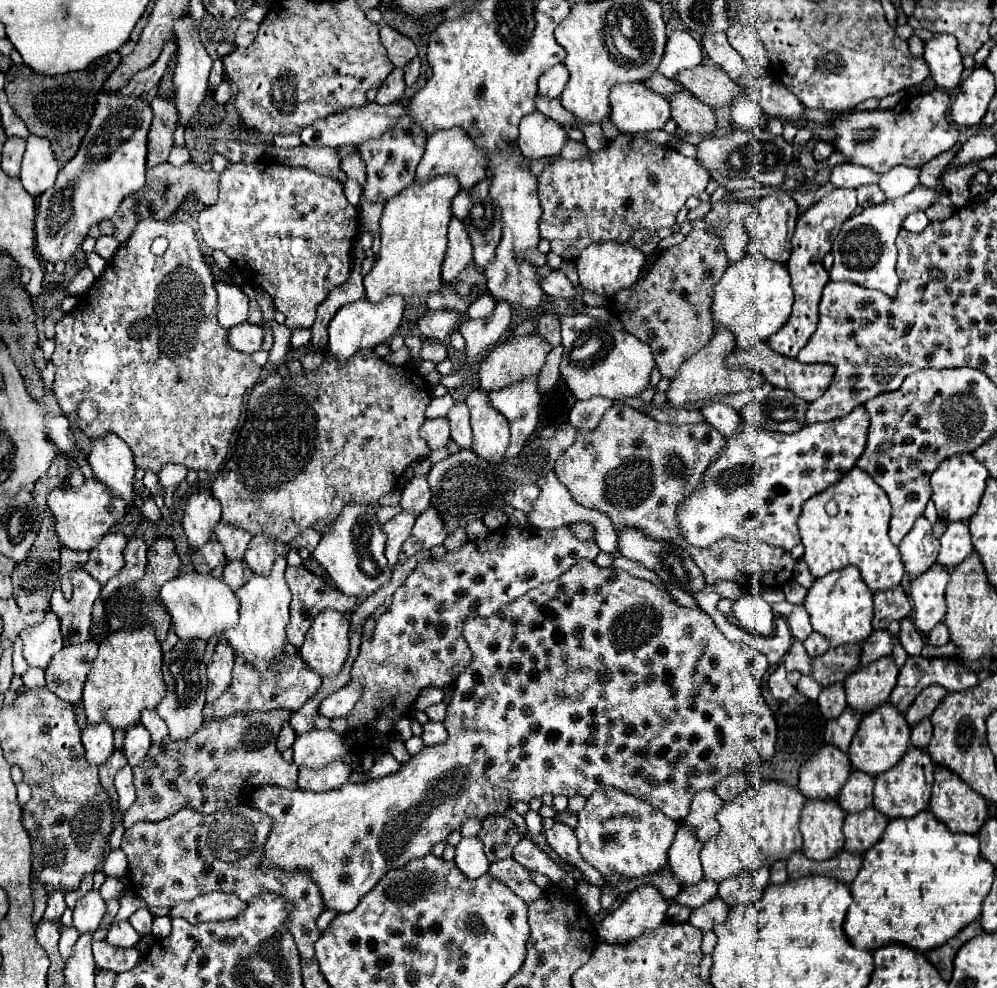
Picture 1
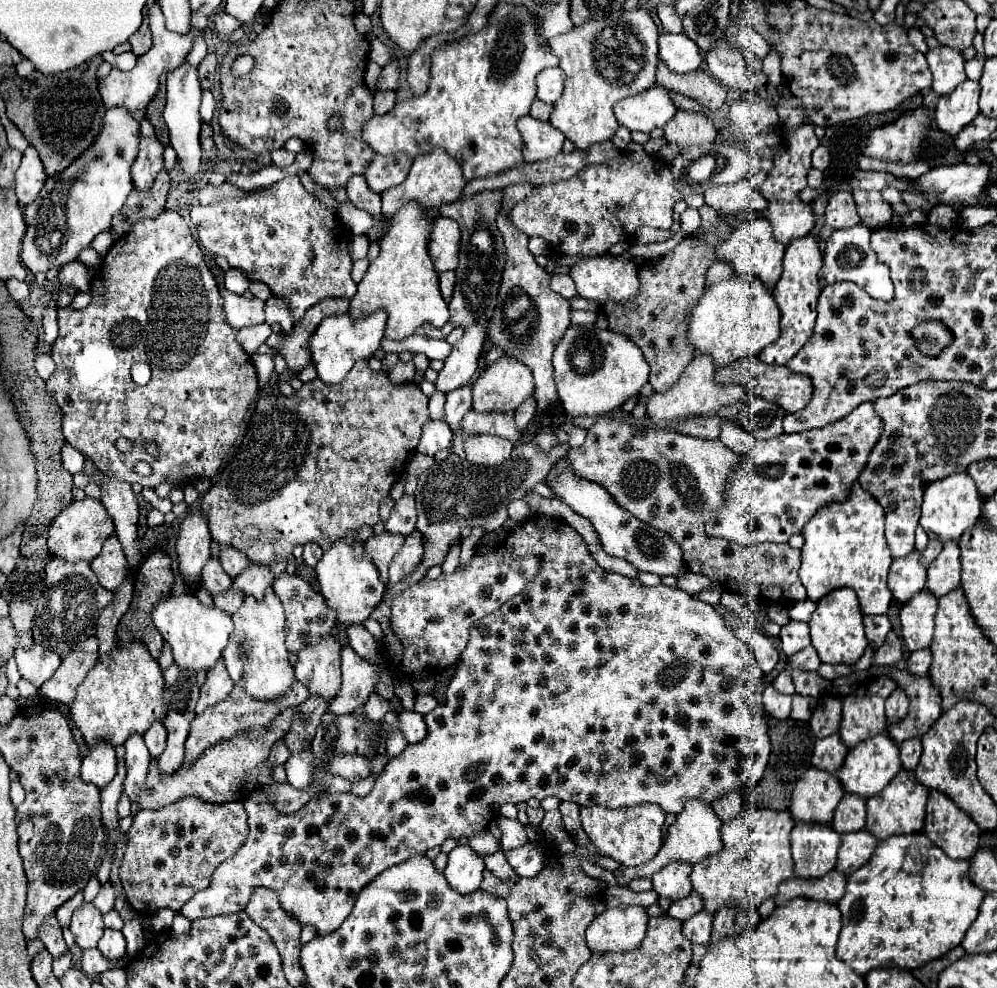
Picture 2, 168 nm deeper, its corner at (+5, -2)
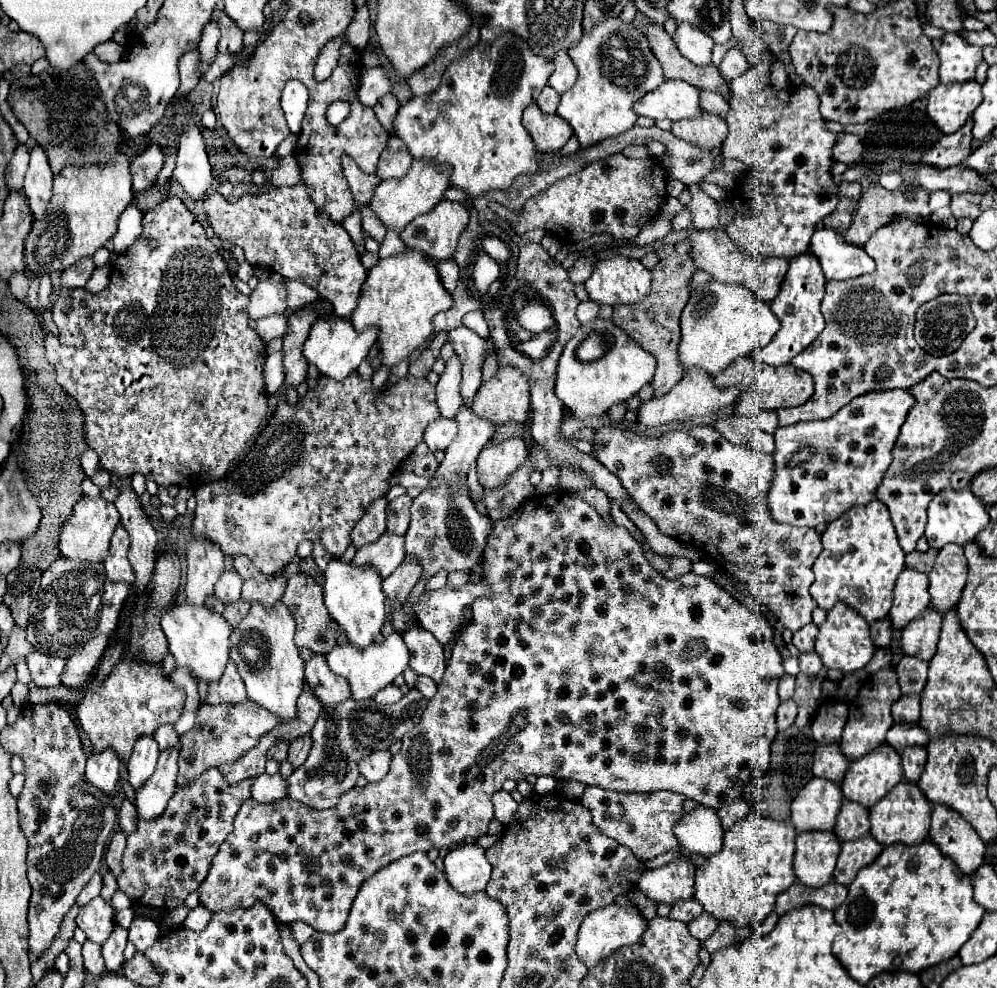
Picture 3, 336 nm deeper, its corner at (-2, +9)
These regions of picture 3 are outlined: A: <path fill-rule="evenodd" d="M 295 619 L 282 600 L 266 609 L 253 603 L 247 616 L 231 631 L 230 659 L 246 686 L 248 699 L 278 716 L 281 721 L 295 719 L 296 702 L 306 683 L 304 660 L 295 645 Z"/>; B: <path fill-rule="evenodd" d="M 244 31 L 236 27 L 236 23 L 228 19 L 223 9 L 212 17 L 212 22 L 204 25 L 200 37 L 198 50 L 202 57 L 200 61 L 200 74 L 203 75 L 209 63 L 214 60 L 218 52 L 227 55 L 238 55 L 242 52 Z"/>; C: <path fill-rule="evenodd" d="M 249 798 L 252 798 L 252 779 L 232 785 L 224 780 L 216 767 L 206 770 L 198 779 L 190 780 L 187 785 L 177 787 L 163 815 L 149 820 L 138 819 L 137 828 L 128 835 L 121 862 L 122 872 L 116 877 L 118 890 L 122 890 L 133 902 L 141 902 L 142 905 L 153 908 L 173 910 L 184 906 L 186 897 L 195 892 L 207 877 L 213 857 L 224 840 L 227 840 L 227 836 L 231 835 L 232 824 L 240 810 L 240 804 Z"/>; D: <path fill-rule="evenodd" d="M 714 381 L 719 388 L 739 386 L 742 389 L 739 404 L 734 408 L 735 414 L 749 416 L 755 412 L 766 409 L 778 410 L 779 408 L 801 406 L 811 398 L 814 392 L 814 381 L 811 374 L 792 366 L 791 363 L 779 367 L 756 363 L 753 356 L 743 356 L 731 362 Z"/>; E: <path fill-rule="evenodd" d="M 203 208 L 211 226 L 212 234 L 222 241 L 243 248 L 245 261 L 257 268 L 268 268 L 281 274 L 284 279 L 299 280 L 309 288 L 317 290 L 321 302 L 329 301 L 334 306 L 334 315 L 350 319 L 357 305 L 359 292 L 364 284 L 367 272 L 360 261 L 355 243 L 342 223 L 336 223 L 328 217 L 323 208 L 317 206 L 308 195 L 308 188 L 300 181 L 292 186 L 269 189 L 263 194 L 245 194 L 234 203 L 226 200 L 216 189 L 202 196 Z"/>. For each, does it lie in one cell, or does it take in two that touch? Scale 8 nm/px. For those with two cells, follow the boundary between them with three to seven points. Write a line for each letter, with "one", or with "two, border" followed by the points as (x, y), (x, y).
A: one
B: two, border (216, 15), (219, 28), (218, 51)
C: one
D: one
E: one

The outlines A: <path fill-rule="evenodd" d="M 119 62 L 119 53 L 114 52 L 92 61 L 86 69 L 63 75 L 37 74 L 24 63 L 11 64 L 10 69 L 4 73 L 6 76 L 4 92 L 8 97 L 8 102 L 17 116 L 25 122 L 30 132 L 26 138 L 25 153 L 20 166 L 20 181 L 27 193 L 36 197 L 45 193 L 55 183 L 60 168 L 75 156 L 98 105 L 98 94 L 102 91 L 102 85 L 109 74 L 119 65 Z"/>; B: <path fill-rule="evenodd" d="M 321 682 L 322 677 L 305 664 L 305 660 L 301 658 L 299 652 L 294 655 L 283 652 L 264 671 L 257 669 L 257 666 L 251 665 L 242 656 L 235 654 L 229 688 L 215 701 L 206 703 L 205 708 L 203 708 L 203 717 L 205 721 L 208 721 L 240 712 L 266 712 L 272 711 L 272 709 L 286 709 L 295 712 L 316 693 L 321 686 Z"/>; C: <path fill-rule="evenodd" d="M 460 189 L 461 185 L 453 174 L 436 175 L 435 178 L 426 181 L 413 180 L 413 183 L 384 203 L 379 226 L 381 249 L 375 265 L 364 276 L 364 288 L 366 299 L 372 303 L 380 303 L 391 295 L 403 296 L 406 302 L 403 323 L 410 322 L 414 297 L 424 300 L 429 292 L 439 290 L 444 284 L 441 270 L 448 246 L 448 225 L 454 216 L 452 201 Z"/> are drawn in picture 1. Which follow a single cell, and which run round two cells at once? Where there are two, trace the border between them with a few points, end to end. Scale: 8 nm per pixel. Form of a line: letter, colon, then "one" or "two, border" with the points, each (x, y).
A: two, border (30, 134), (44, 136), (49, 141), (59, 168)
B: one
C: one

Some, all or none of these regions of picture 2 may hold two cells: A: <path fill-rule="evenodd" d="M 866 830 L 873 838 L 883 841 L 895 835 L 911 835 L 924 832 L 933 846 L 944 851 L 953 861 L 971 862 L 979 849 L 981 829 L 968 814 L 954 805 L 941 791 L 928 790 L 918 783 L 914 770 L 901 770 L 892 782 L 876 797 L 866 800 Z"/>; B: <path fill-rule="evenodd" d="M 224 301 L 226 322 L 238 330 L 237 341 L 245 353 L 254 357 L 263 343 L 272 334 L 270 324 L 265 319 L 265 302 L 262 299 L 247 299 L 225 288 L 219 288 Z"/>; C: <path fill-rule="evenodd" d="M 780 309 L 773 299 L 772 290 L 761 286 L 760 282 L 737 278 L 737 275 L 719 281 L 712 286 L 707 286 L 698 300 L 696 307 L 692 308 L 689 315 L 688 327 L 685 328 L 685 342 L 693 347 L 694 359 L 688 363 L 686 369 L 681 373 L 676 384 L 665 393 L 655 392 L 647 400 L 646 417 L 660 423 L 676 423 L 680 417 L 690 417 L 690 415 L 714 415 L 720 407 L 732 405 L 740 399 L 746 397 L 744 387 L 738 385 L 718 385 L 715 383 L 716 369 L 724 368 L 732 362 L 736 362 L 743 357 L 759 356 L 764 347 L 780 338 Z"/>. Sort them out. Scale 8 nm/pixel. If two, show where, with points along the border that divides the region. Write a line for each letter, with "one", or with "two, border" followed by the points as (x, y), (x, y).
A: two, border (929, 790), (926, 798), (923, 831)
B: two, border (265, 322), (243, 326), (238, 330)
C: two, border (695, 354), (704, 354), (716, 368)

